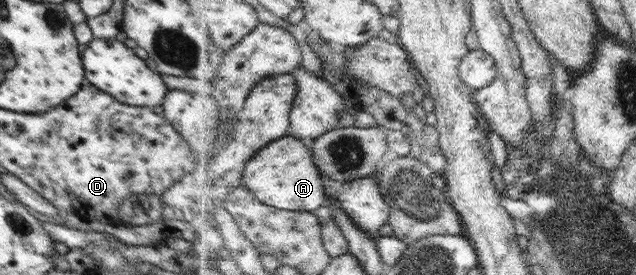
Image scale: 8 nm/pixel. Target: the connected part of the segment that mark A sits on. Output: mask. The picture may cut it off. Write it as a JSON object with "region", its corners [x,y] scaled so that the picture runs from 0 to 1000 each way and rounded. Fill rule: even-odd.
{"region":[[[464,487],[421,524],[398,575],[385,618],[384,669],[415,742],[448,764],[498,775],[516,735],[511,640],[475,502]]]}

